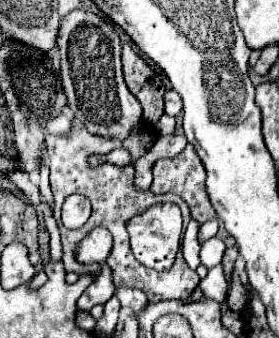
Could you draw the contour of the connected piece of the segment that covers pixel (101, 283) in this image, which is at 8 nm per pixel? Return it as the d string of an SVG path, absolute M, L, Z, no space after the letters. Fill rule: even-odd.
M103 266L101 268L101 274L97 276L97 280L77 300L77 308L89 312L95 304L105 304L113 294L115 294L115 288L113 288L111 268L109 266Z

